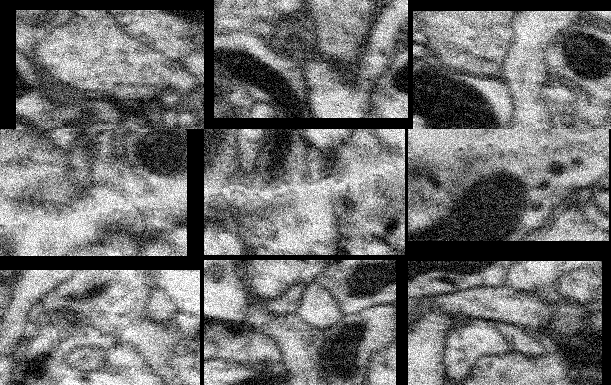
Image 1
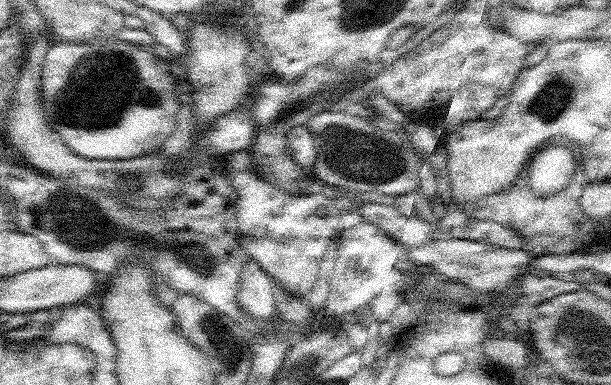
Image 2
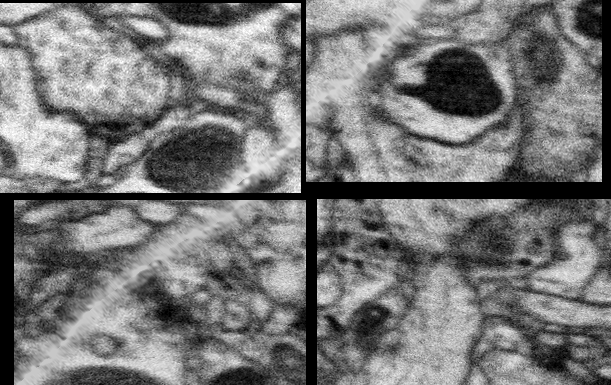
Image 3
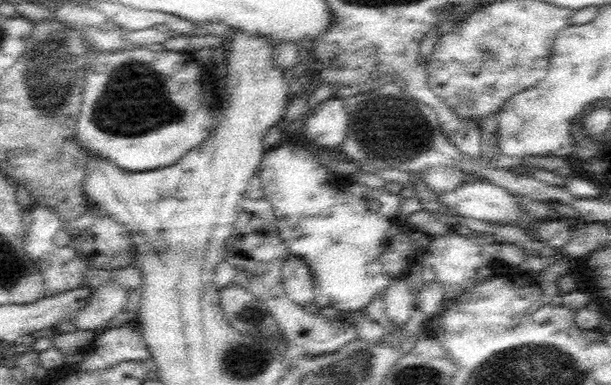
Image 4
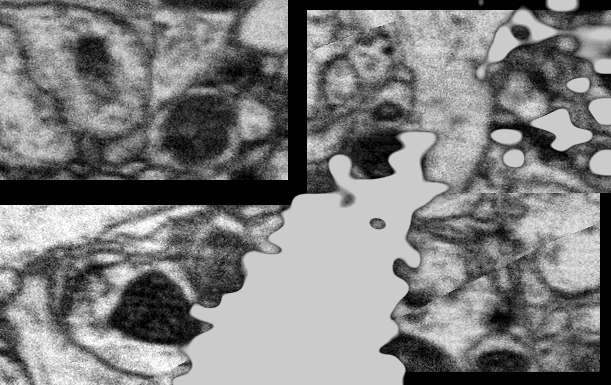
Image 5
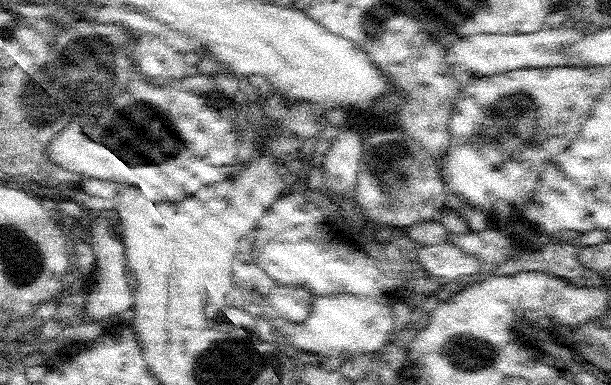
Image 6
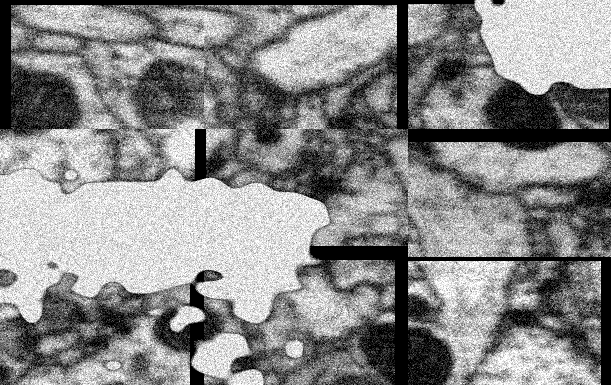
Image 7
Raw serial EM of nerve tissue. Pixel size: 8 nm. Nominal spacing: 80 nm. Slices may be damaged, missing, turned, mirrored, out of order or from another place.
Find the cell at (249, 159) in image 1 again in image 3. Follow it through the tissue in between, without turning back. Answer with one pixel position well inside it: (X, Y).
(260, 143)

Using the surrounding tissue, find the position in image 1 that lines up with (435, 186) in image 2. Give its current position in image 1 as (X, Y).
(97, 142)

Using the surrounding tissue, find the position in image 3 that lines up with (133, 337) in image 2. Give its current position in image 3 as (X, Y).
(449, 338)

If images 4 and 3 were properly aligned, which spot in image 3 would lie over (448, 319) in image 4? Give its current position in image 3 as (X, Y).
(187, 330)

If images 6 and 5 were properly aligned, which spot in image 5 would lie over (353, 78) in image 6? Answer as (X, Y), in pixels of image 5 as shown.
(249, 34)

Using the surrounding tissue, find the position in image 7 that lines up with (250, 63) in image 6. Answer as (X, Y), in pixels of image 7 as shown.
(417, 38)

